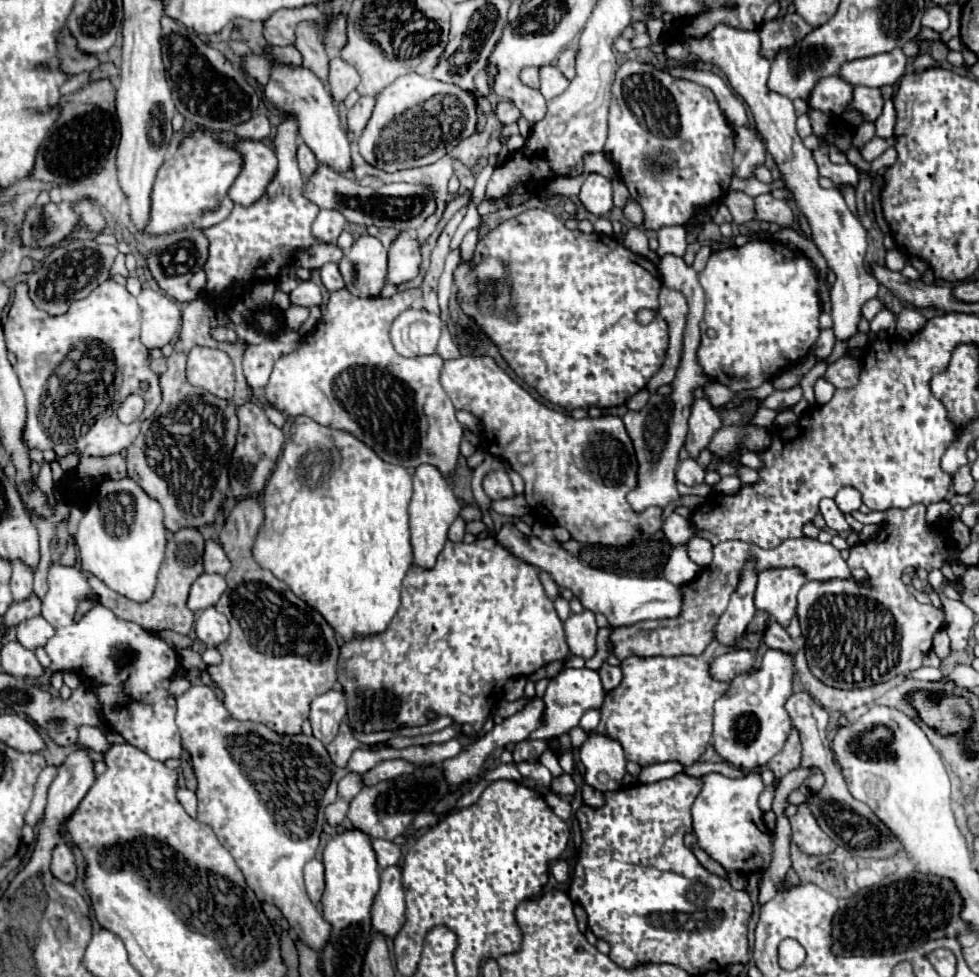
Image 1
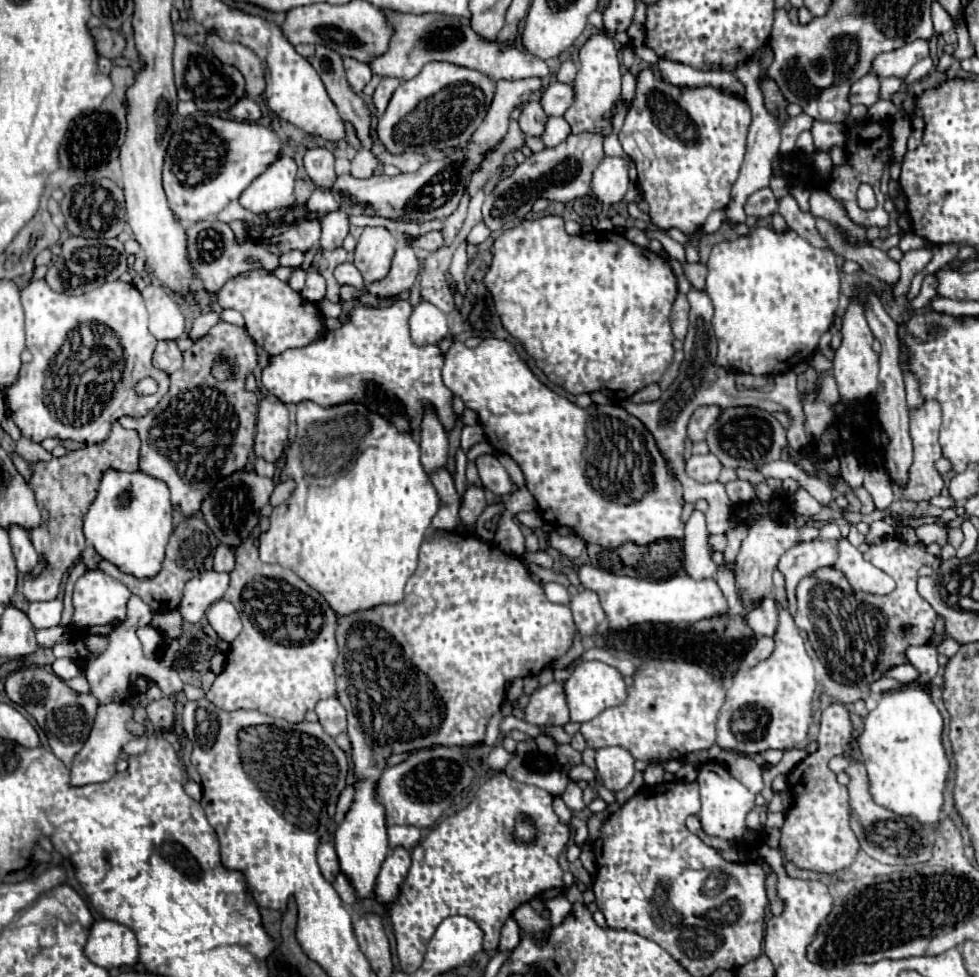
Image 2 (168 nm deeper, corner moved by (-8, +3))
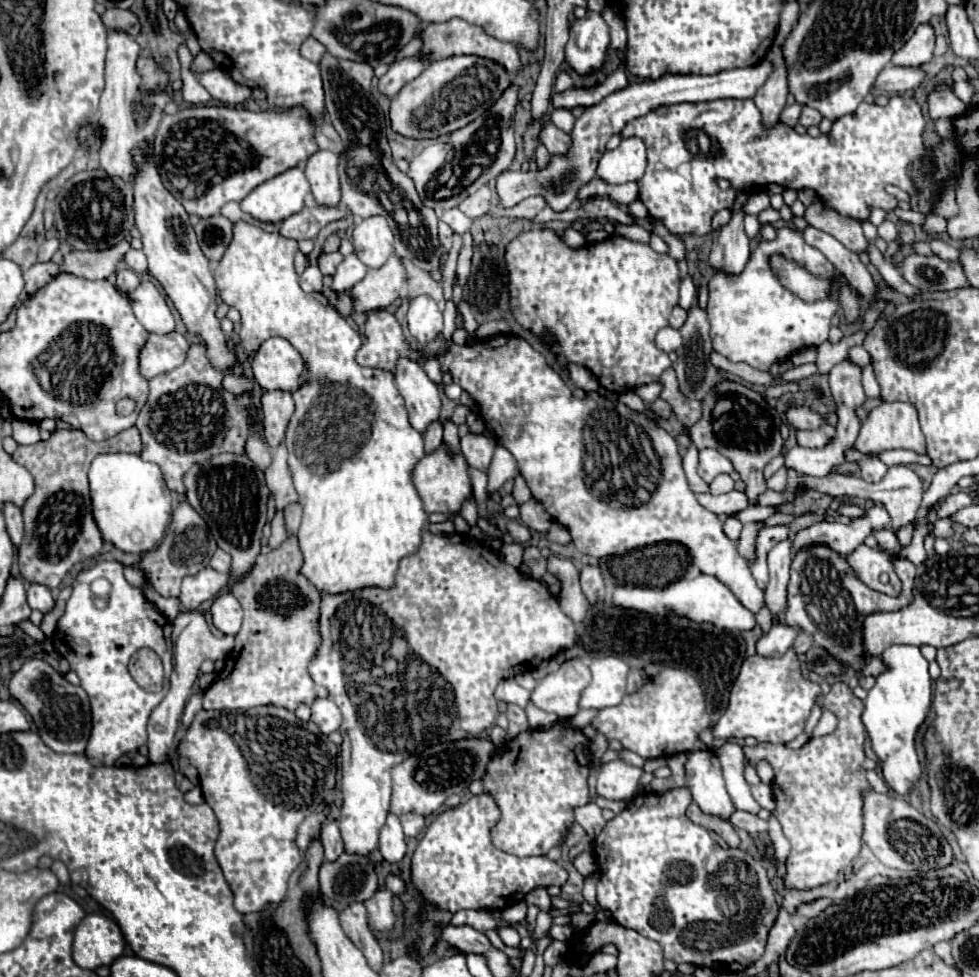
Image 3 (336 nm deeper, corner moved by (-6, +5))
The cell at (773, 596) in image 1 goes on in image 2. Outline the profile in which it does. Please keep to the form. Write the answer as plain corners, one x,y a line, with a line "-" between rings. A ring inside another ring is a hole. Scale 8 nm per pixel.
827,523
821,527
819,537
807,543
797,543
791,547
779,561
777,569
781,569
785,577
785,591
789,593
789,613
795,615
797,611
797,597
795,587
801,581
801,577
809,577
809,573
815,573
817,569
825,565
833,565
837,557
837,539
841,539
839,527
835,523

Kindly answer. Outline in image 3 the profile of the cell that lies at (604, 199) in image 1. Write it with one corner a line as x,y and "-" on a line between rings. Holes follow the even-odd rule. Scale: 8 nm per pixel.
623,137
619,147
607,151
597,167
597,175
605,183
639,181
647,167
647,149
639,137

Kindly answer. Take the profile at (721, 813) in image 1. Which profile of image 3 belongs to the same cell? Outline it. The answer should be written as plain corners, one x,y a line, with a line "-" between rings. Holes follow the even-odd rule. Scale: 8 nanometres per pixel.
701,749
687,753
685,773
693,801
703,813
727,819
735,811
733,801
723,783
719,759
713,751

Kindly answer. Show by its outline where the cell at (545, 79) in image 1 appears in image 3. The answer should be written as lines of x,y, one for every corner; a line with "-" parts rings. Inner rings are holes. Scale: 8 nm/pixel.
451,19
445,23
429,23
427,27
423,27
421,31
423,35
423,53
427,53
427,59
437,61
437,59
445,59
445,57
453,57
453,55
479,55
479,57
487,57
493,59
497,63
501,63
509,73
517,75
521,69
521,61
517,55
517,47
513,43
503,43
497,41
495,37
487,35
481,27
475,27
463,19

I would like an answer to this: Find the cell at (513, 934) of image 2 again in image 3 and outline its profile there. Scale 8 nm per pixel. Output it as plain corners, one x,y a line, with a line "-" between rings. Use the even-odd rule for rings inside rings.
519,901
519,903
515,903
515,905
511,905
511,907
507,907
503,911
503,921
509,923
509,925
513,925
517,921
523,921
525,915
527,915
527,903

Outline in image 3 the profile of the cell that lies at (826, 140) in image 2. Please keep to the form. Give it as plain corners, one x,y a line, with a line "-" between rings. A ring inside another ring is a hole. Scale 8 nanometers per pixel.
803,107
801,117
799,117
801,125
811,127
811,125
819,125
819,121
821,121
821,113
819,111
815,111
813,107

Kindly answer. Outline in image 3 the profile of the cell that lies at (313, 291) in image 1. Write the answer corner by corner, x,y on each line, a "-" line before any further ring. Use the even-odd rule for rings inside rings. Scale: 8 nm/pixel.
315,263
307,265
307,269
303,271
303,275
301,275
301,289
307,291
307,293
323,289
323,273
319,271
319,267

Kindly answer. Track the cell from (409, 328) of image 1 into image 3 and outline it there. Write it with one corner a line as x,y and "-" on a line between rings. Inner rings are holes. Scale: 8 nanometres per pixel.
419,295
411,301
407,311
409,331
421,343
427,345
443,331
443,313
429,295

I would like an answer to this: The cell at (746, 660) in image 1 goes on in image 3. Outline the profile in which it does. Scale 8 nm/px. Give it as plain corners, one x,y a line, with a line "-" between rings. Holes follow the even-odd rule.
787,623
775,625
767,635
763,635
757,643
757,653
763,657
779,657
785,655
793,645
795,637
801,633
799,627
791,627

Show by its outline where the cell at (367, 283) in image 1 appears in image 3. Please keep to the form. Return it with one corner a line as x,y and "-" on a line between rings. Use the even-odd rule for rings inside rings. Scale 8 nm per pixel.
381,215
361,219
353,229
355,255
371,269
381,267
393,253
393,233

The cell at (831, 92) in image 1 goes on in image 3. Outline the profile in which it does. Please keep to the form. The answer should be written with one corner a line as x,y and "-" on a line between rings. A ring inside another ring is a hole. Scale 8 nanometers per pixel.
887,65
877,81
875,87
887,93
903,93
919,87
925,81
927,73
921,67
897,67
897,65

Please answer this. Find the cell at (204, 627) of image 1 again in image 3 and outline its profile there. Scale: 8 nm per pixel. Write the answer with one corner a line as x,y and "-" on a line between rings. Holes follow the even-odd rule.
221,593
211,605
213,625
225,635
237,635
241,629
243,611
239,601
231,593

